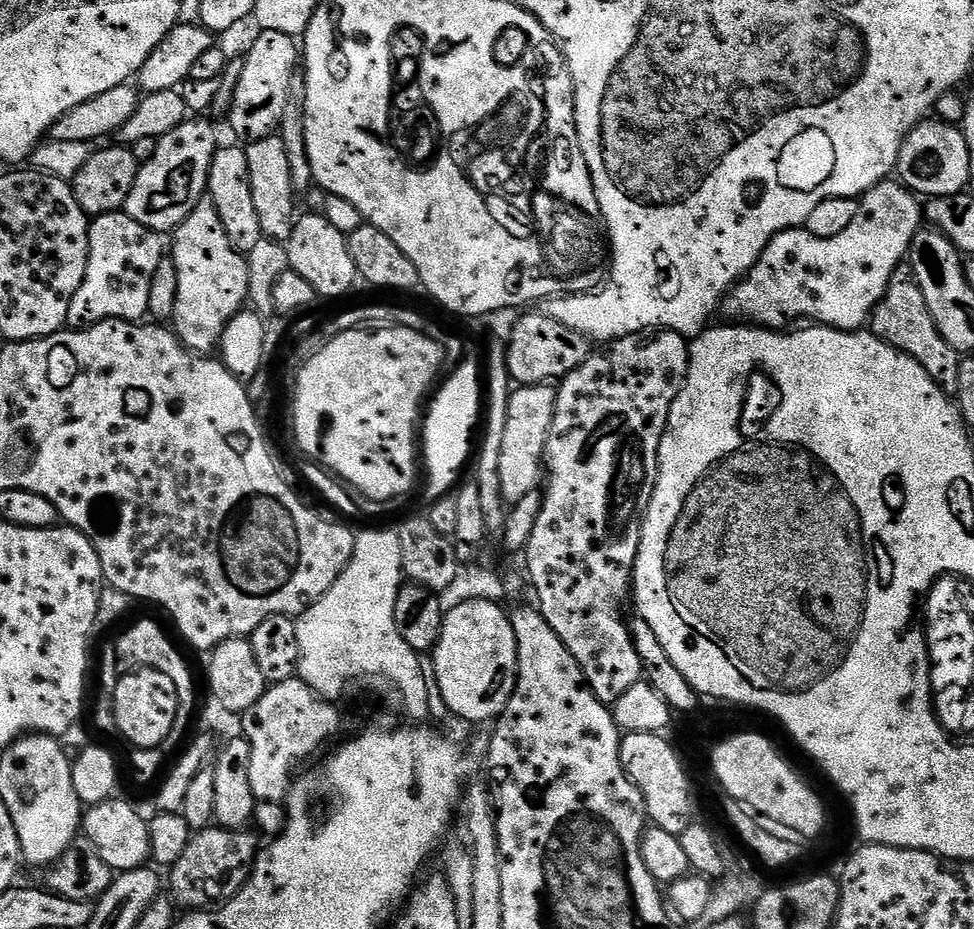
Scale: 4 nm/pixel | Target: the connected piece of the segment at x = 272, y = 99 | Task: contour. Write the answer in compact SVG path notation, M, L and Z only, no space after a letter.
M266 31L259 35L249 46L248 56L243 57L242 78L238 78L230 105L232 128L244 142L261 140L279 129L286 98L290 98L290 78L294 78L294 70L298 67L298 44L293 37Z

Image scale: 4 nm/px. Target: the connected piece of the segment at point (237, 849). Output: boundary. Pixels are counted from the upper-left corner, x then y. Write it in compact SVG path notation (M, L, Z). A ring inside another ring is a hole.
M213 826L203 828L201 832L193 835L182 858L178 858L178 862L170 869L172 875L170 895L181 909L204 910L209 906L219 905L221 902L231 900L243 888L258 855L257 833L248 831L252 830Z

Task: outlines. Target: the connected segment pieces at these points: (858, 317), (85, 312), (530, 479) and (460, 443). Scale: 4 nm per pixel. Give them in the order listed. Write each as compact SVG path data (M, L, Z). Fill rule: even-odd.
M895 179L875 184L869 192L859 197L858 214L842 234L823 240L804 228L791 228L779 232L762 250L758 262L736 283L735 288L724 297L722 312L732 322L747 322L752 326L784 330L788 320L804 320L816 326L837 328L839 332L859 332L872 319L876 304L888 289L890 278L898 265L905 263L908 247L922 228L922 204L913 193Z
M123 210L95 217L88 226L86 274L70 302L67 327L89 328L103 320L143 321L148 316L154 270L166 256L165 241L160 240L161 233L134 222Z
M551 383L525 384L511 393L506 414L505 433L498 463L501 475L501 494L505 501L515 502L537 491L542 484L542 461L548 431L554 418L556 388Z
M465 358L453 368L456 369L449 374L448 381L435 389L436 397L434 392L432 405L430 400L422 420L422 464L428 467L428 485L424 488L424 496L428 502L447 497L457 487L456 479L472 452L472 431L476 428L476 419L482 416L481 365Z

